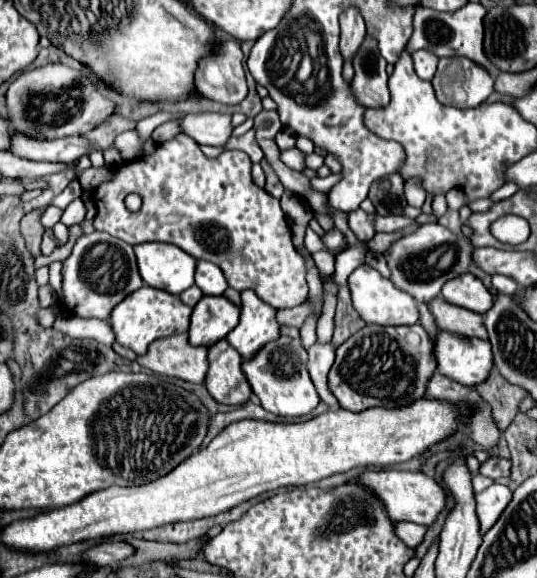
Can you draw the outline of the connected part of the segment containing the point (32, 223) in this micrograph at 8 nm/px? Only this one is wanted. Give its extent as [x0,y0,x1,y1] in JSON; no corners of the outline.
[21,210,45,258]

